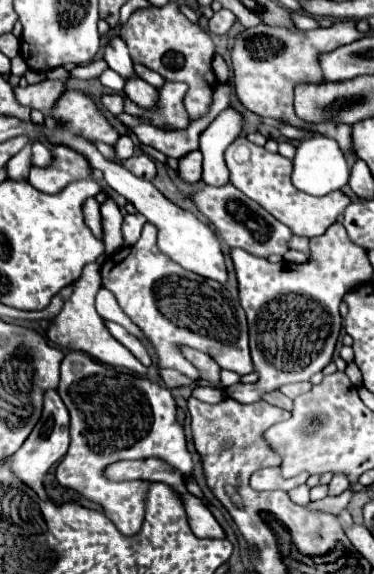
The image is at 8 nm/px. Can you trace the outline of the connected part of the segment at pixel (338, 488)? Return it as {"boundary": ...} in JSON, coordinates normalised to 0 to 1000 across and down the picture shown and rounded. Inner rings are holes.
{"boundary":[[[890,828],[880,841],[880,862],[906,862],[928,848],[933,848],[933,834],[922,834],[922,828]]]}

